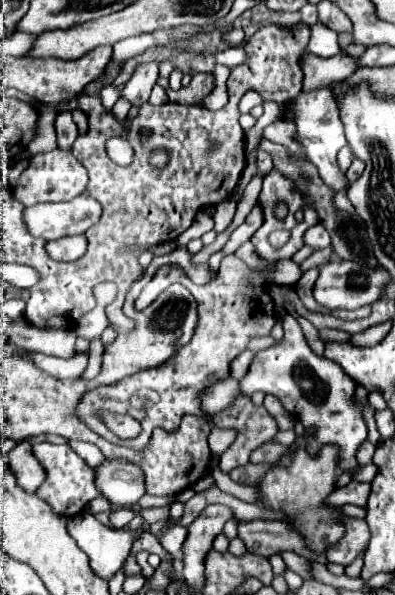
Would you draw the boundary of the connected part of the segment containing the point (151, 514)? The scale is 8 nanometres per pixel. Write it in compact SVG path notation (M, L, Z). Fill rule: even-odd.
M169 507L142 509L140 514L143 516L146 524L151 525L157 521L169 518Z

